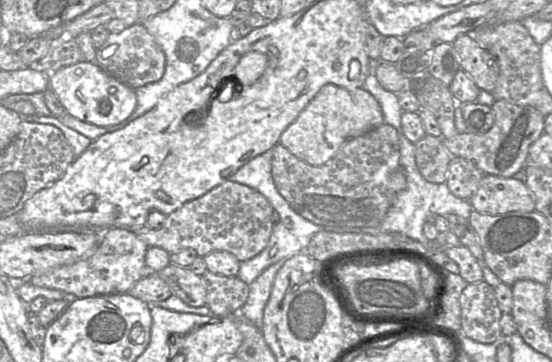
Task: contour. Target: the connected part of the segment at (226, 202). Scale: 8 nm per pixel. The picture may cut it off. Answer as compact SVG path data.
M225 181L167 215L162 228L150 229L145 225L133 232L148 247L159 247L169 254L193 249L203 258L213 251L227 251L244 262L258 255L268 244L274 227L273 211L270 202L256 189Z

